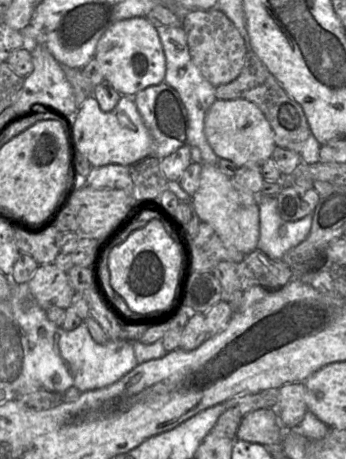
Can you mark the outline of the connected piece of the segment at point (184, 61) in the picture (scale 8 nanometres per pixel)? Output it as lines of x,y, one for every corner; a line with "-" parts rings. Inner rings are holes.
158,26
156,29
166,59
164,82
178,92
187,112
188,127
186,143
199,149
205,164
217,166
219,158
208,144
204,135
204,120
208,109
216,100
216,87
202,76
200,70
193,63
187,45
186,34
182,27

